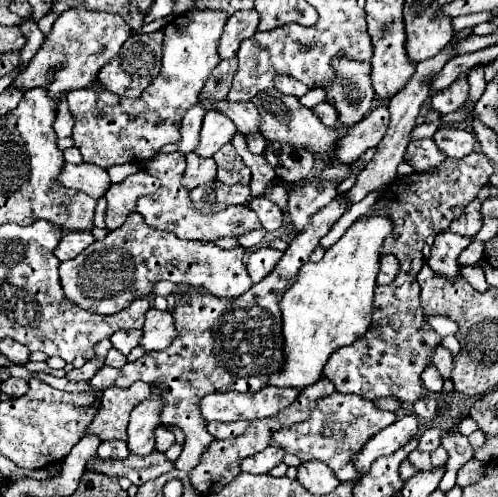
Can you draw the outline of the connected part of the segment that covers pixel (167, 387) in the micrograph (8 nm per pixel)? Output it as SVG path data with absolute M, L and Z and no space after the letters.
M338 194L330 204L320 208L312 220L310 226L304 228L294 236L294 240L288 244L288 250L284 252L278 266L254 284L246 294L234 298L234 300L222 300L218 296L212 296L208 292L188 288L184 294L188 294L186 300L178 300L176 310L172 312L176 320L178 336L172 340L172 344L160 352L148 352L138 362L128 362L122 368L110 368L104 366L92 380L90 386L96 392L102 392L110 386L118 388L130 388L134 382L142 380L150 384L156 392L162 392L162 424L164 426L178 426L186 434L186 444L176 460L176 468L190 472L206 446L214 440L206 432L206 424L200 416L198 402L212 392L248 392L254 394L262 390L268 382L268 376L278 372L284 362L282 352L282 316L280 316L280 298L290 284L294 284L294 276L298 276L298 270L302 264L308 262L312 250L318 246L320 238L332 228L332 224L350 208L350 202L344 198L344 194Z

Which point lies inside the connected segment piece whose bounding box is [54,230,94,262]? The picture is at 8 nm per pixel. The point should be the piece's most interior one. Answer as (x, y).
(73, 243)

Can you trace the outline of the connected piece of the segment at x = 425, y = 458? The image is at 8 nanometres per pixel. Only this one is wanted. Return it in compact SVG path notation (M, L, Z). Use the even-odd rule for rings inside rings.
M412 450L412 452L408 454L408 458L410 458L410 462L412 462L418 470L432 470L432 466L430 466L430 454L428 454L428 452Z

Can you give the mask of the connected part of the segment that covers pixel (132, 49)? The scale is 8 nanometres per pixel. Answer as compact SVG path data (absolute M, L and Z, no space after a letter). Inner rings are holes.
M156 30L152 34L134 34L130 36L124 46L120 48L118 56L114 56L108 64L102 66L98 72L98 80L106 84L112 92L126 98L140 98L140 94L146 90L146 86L158 76L160 72L160 60L162 60L162 30Z

